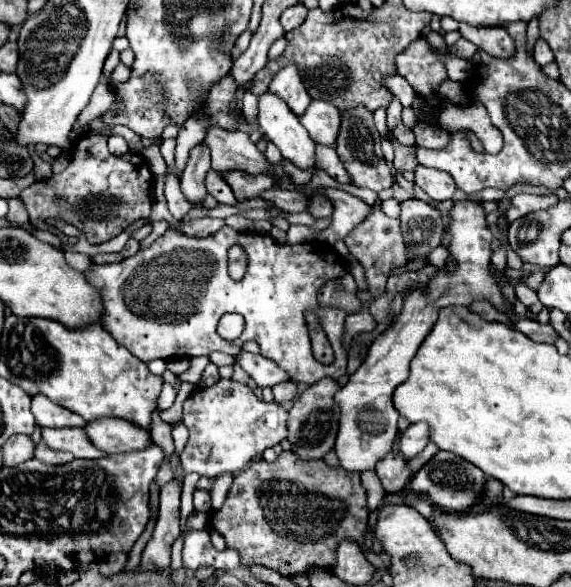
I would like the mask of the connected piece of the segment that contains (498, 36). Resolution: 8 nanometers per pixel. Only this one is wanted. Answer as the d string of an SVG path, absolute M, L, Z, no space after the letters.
M460 25L460 35L492 57L508 59L516 51L514 39L506 29L470 29L470 25Z

